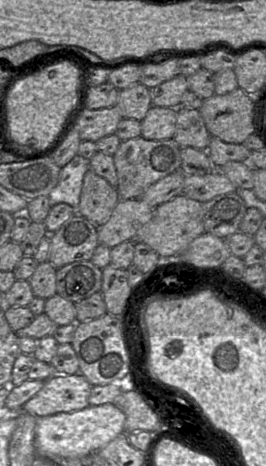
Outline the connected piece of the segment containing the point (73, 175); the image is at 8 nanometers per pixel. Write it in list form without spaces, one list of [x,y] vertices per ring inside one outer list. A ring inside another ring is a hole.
[[[78,154],[66,164],[61,169],[57,186],[48,195],[51,207],[66,203],[77,213],[83,179],[89,169],[89,160]]]

